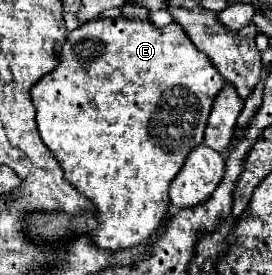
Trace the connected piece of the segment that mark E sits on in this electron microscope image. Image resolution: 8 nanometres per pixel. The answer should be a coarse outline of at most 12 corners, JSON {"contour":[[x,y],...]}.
{"contour":[[94,19],[32,89],[86,215],[38,245],[144,245],[224,79],[178,23]]}

